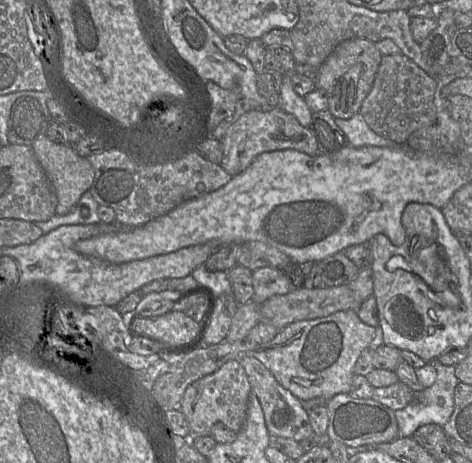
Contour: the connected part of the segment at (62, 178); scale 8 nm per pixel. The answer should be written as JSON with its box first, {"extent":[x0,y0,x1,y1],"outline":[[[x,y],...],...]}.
{"extent":[31,134,94,215],"outline":[[[46,134],[38,137],[31,148],[57,195],[56,214],[65,215],[69,213],[93,183],[94,169],[91,163],[87,157],[77,154],[71,144],[55,143]]]}

